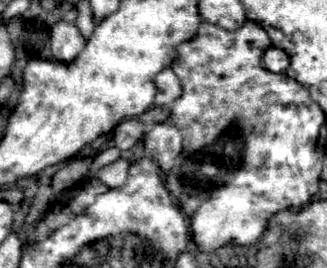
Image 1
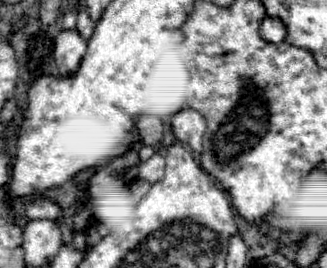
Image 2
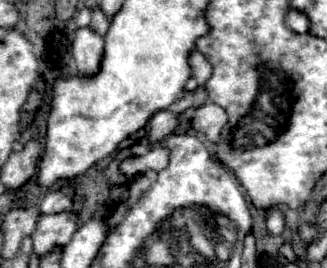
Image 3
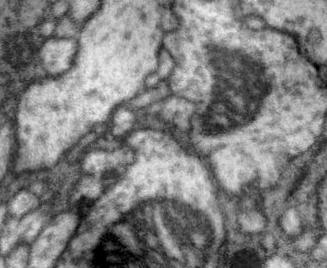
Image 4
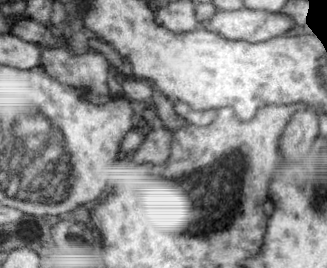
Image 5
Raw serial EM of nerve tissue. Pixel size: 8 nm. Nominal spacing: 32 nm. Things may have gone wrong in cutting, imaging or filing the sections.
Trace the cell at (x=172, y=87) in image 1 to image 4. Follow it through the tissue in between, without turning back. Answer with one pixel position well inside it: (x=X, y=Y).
(x=166, y=64)

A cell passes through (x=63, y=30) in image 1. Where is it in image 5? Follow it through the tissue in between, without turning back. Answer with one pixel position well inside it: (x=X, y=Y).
(x=180, y=15)

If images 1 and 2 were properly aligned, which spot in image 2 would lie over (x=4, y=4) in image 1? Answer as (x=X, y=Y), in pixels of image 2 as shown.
(x=6, y=24)

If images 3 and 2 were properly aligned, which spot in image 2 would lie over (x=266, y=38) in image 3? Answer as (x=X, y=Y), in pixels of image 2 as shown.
(x=242, y=48)

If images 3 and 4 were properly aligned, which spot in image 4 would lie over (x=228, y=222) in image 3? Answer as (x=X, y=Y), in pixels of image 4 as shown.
(x=196, y=226)

